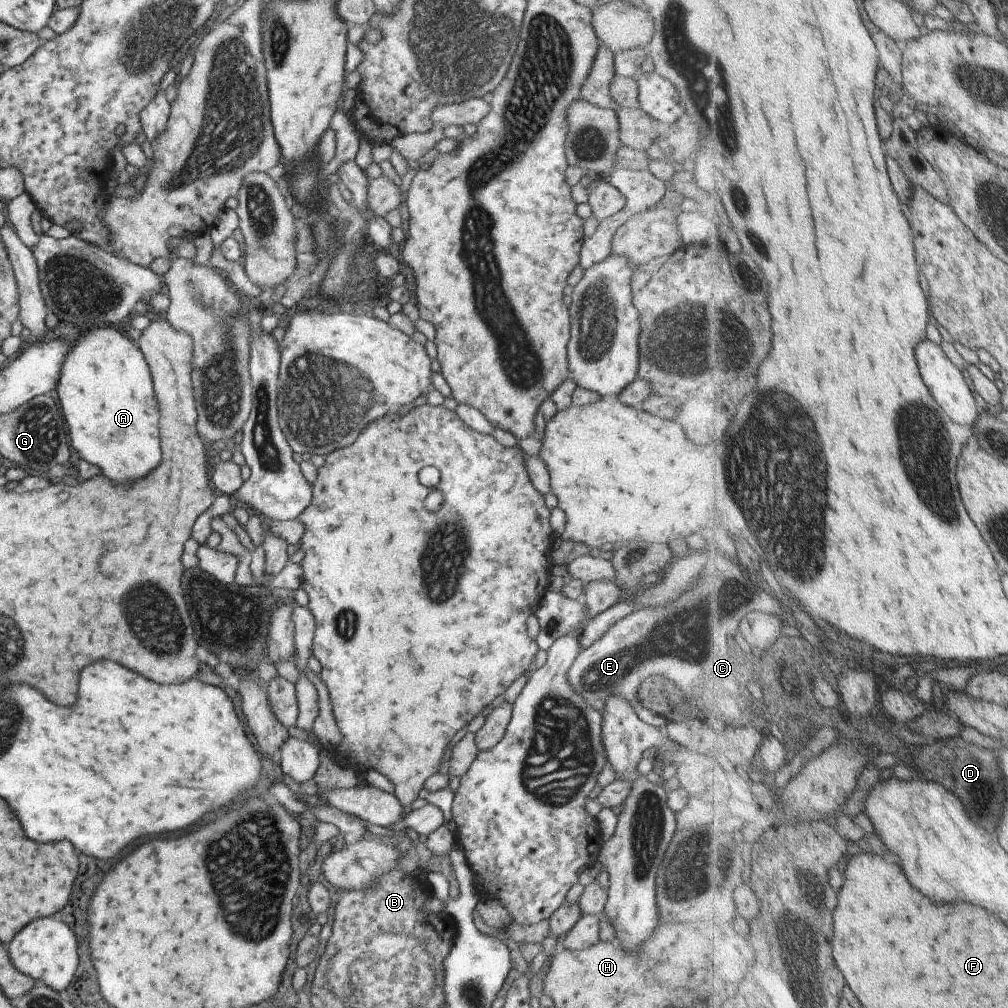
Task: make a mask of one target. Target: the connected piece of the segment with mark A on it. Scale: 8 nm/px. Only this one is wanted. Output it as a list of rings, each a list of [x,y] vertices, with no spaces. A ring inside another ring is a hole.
[[[99,326],[72,341],[61,363],[54,389],[73,450],[79,458],[97,466],[103,476],[123,484],[145,476],[159,462],[158,408],[148,366],[132,339],[121,335],[121,328]]]

